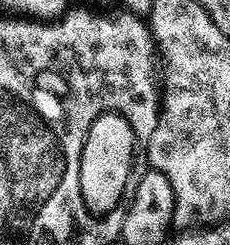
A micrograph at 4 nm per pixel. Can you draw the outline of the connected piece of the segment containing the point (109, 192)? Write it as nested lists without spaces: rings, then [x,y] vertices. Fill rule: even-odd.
[[[101,113],[87,131],[87,139],[83,143],[79,159],[79,187],[83,191],[83,203],[94,215],[106,215],[117,204],[120,206],[130,188],[134,173],[133,129],[129,125],[132,125],[130,118],[119,113]]]

